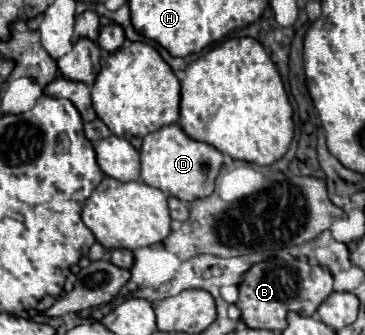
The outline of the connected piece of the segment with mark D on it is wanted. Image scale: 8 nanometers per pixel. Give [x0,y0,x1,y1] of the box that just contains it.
[140,124,222,202]

